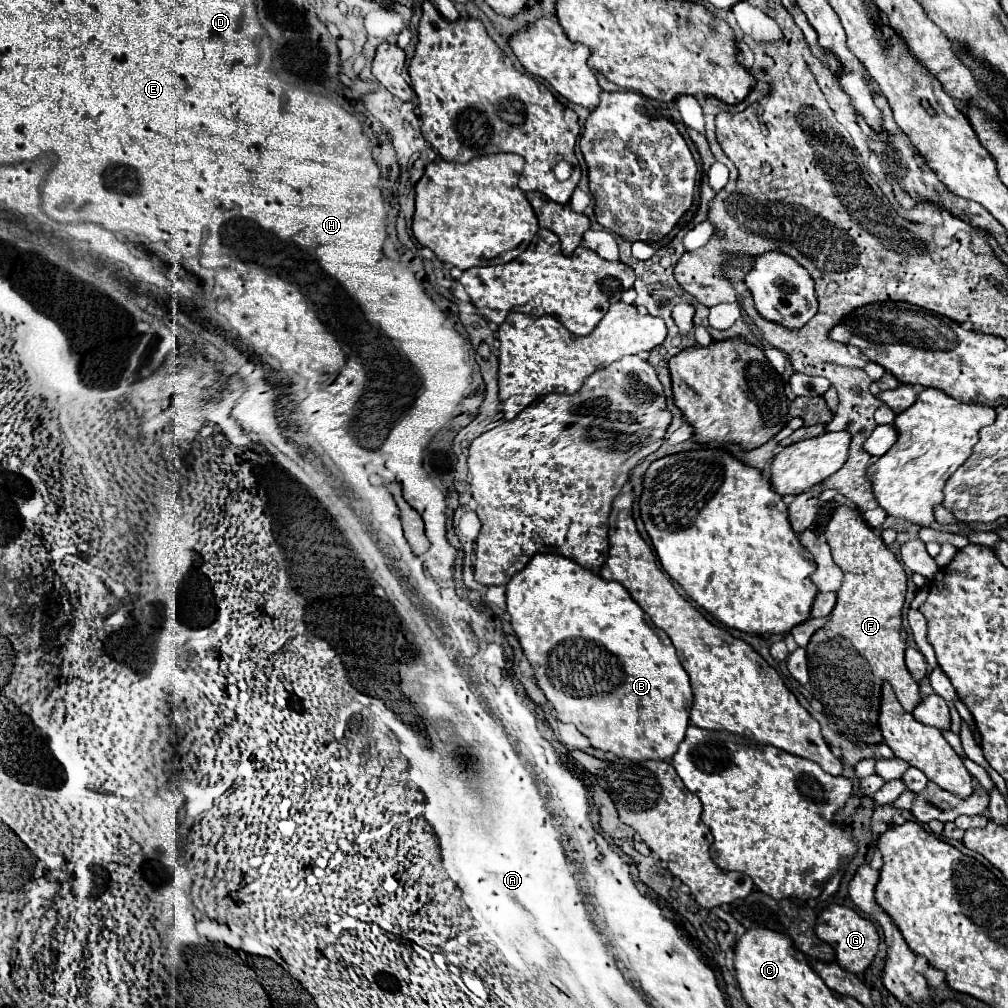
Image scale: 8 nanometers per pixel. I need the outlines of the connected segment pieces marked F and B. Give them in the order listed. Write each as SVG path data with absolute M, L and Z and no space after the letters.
M838 507L824 531L828 545L832 549L834 563L844 571L842 587L836 593L836 607L828 617L826 629L820 629L810 639L806 653L808 653L808 669L810 681L806 689L824 705L824 713L830 717L832 725L842 733L848 735L852 743L866 743L876 745L882 741L880 731L876 727L878 719L878 701L882 681L888 681L896 695L900 695L900 703L906 711L912 711L920 703L918 683L912 679L904 665L904 649L906 649L906 631L902 627L902 605L906 597L906 583L908 577L904 573L902 563L896 555L884 545L882 537L864 521L864 515L852 507Z
M540 553L510 579L506 603L512 629L524 655L536 669L538 687L556 709L558 721L572 723L590 739L592 747L610 751L620 759L672 759L690 723L692 687L672 641L660 635L620 583L604 581L568 557Z

